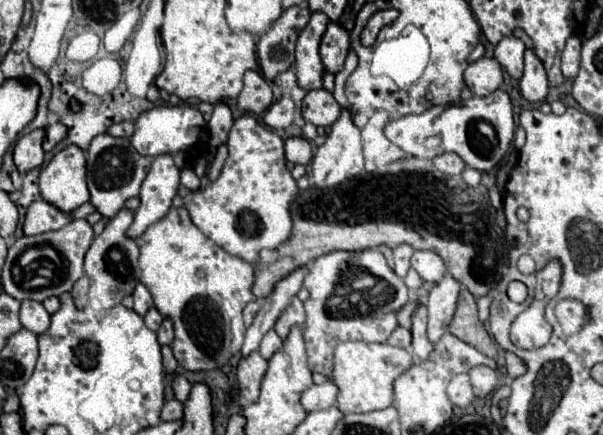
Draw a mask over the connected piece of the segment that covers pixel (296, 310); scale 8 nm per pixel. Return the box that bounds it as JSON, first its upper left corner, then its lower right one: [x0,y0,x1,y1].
[274,297,306,339]

